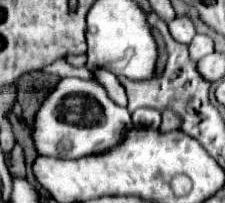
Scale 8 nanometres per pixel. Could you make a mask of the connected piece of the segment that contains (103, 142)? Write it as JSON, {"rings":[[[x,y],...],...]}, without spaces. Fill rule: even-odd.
{"rings":[[[62,78],[36,114],[34,144],[42,156],[78,160],[80,156],[94,156],[112,150],[124,140],[132,126],[128,110],[114,104],[96,78]]]}

